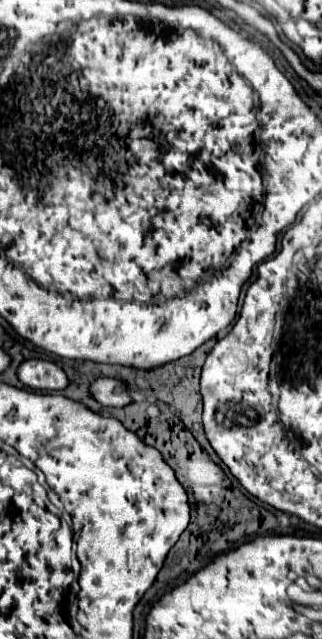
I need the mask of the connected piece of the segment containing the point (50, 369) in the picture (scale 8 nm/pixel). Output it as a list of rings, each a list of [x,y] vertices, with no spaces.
[[[25,360],[19,370],[17,370],[19,380],[33,388],[33,390],[65,390],[69,386],[69,378],[65,376],[65,372],[55,364],[55,362],[47,362],[47,360]]]

